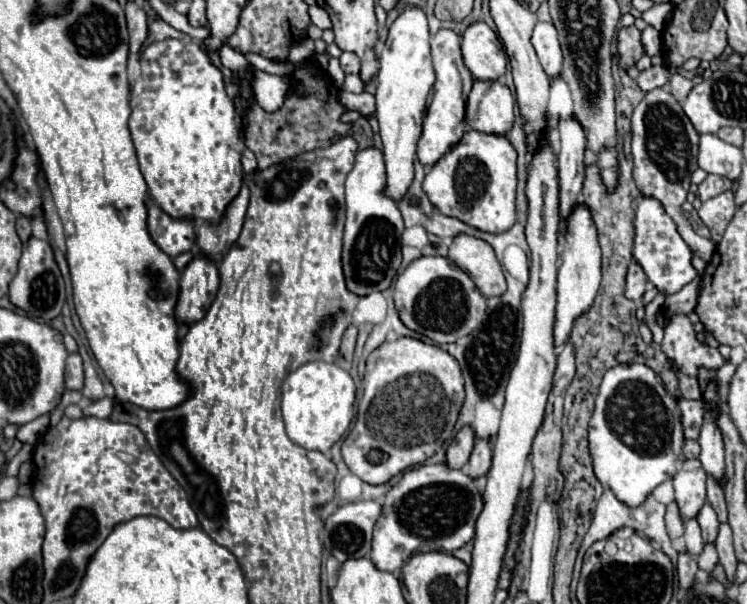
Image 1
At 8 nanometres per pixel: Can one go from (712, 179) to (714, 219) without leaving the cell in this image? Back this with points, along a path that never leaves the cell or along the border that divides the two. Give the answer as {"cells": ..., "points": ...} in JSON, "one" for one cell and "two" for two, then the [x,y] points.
{"cells":"two","points":[[702,203],[706,202],[707,200],[710,200],[711,198],[714,198],[715,196],[719,196],[719,194],[722,194],[727,190],[733,190]]}

